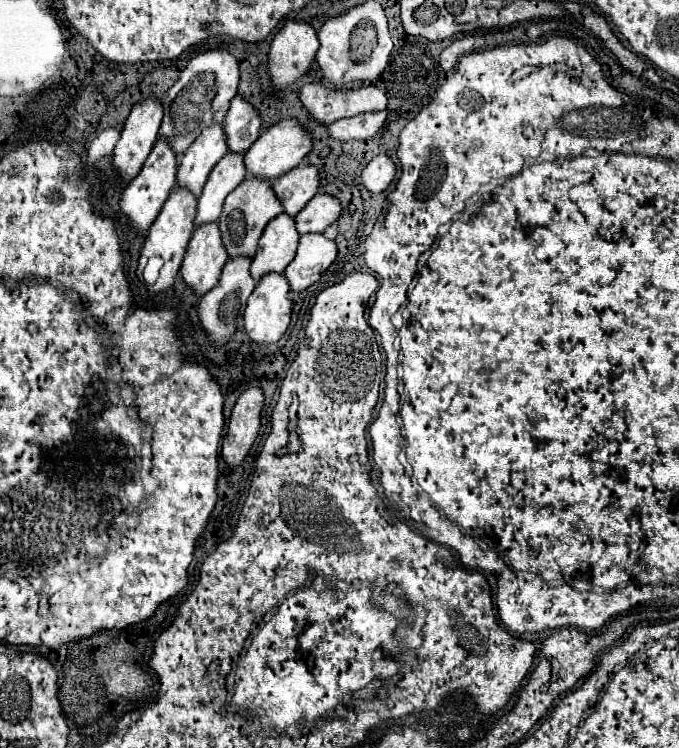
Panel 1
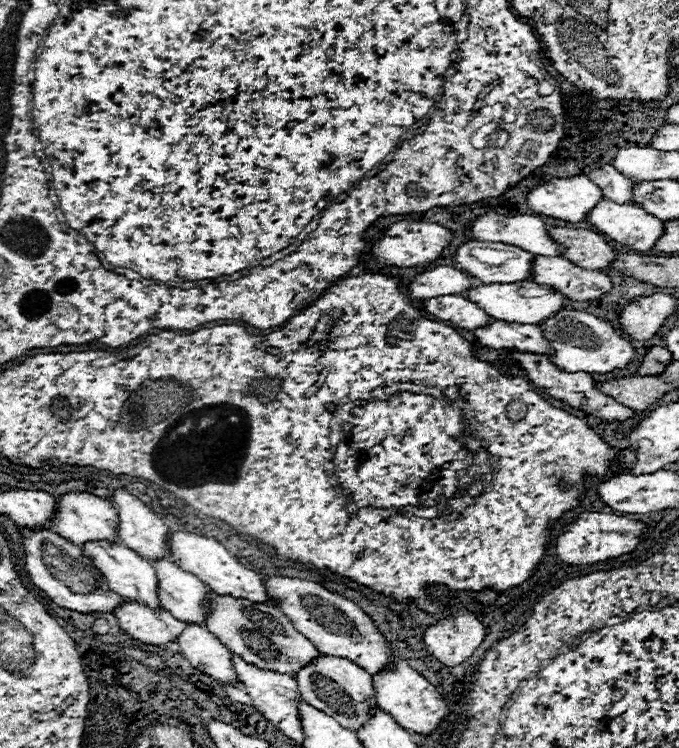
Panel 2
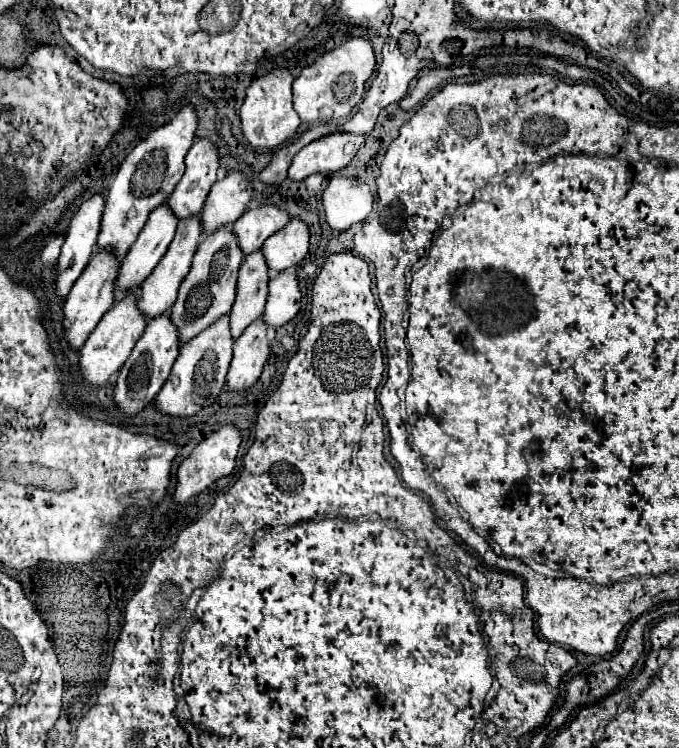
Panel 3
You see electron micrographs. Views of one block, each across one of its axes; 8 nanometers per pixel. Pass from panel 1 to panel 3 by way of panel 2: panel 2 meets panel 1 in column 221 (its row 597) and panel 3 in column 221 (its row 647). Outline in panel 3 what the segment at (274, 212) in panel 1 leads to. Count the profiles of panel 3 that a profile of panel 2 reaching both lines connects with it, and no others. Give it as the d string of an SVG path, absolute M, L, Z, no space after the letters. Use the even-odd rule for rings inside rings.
M222 226L220 230L204 236L204 240L198 246L198 252L194 256L190 274L184 278L180 290L178 290L178 300L170 310L172 322L180 326L180 338L182 344L188 338L194 338L200 334L200 330L208 328L208 324L214 322L214 318L220 318L222 314L228 314L232 308L232 302L236 298L238 290L238 270L242 264L242 248L236 242L234 230L230 226Z

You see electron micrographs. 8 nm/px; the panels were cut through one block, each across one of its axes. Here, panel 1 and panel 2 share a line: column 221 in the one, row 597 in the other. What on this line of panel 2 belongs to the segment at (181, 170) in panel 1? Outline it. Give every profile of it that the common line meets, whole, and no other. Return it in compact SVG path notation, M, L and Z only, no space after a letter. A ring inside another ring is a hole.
M86 542L82 546L84 554L90 556L94 560L94 564L98 566L98 570L102 572L102 576L106 578L110 590L114 590L116 594L120 594L122 598L128 600L138 600L140 604L146 604L148 608L162 608L160 598L158 598L158 578L156 572L152 568L152 564L144 558L140 558L134 550L122 546L122 544L114 544L110 546L108 542Z

